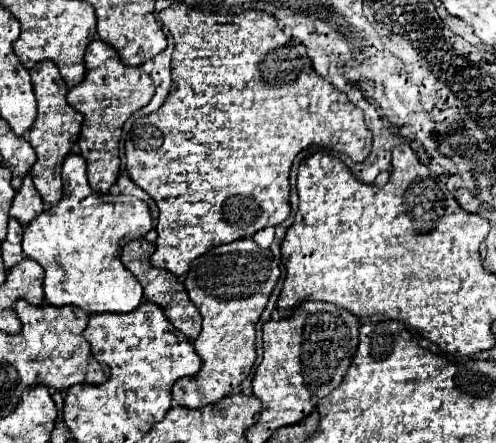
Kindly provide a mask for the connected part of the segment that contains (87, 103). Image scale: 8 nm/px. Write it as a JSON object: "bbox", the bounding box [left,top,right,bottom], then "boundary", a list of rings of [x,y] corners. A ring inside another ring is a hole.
{"bbox":[67,40,155,194],"boundary":[[[93,40],[85,52],[85,80],[67,92],[67,102],[79,110],[85,120],[81,124],[79,134],[79,152],[87,162],[87,176],[89,186],[99,192],[107,194],[109,188],[117,182],[119,176],[119,138],[125,120],[137,112],[139,108],[147,106],[155,94],[153,80],[141,72],[141,68],[125,66],[117,52],[101,42]]]}

